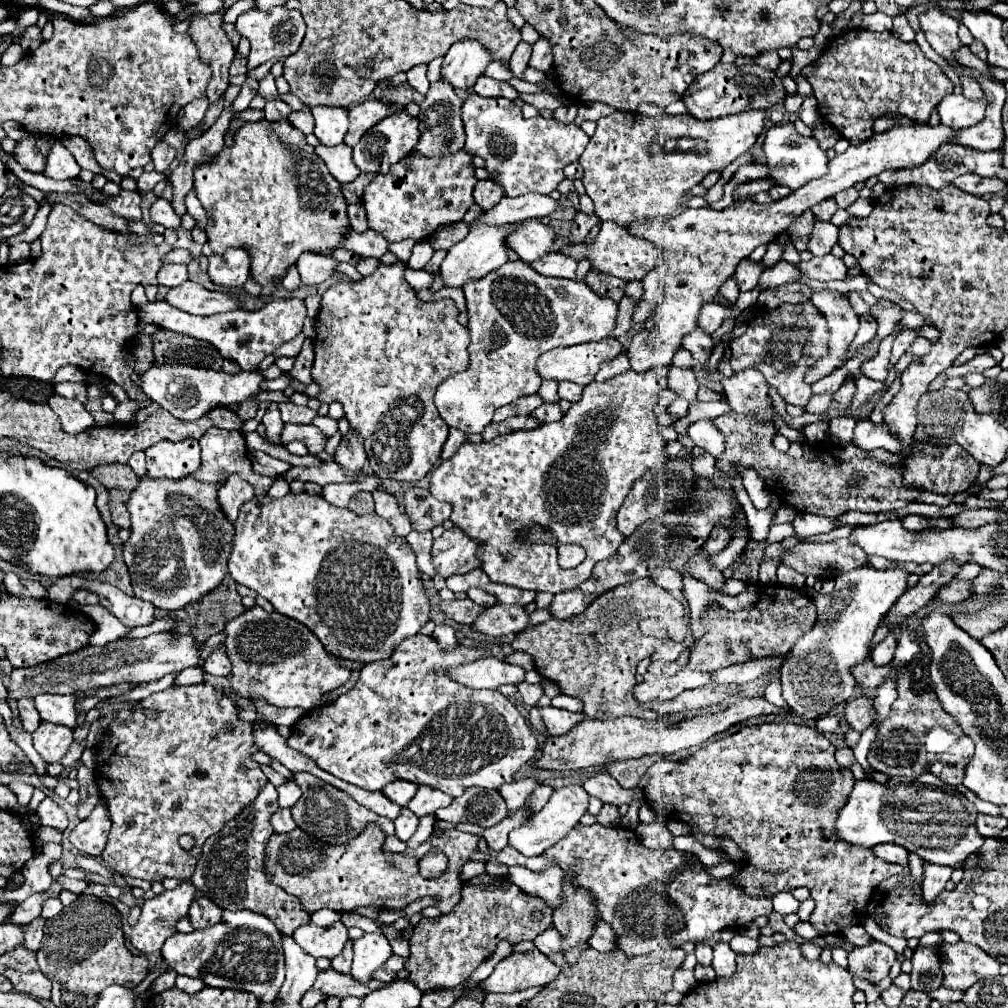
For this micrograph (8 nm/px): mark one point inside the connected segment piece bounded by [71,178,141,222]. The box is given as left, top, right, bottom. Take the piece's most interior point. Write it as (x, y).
(126, 205)

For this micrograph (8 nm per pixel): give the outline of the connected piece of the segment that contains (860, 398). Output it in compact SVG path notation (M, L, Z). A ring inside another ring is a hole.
M863 375L856 381L856 392L853 397L853 402L848 407L848 410L855 412L869 396L873 395L874 392L882 390L885 386L883 381L874 381Z

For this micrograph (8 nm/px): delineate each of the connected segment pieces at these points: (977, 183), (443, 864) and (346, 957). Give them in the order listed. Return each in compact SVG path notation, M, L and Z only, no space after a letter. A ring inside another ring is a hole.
M965 174L965 176L957 176L957 180L953 180L953 184L969 194L975 196L989 196L989 194L997 194L1001 192L1007 184L997 180L997 178L981 178L977 174Z
M429 852L427 856L423 856L421 864L419 864L419 872L425 879L434 879L439 877L447 870L447 860L443 852Z
M347 942L347 948L331 960L331 968L341 974L351 974L351 958L353 958L353 950L351 950L351 942Z

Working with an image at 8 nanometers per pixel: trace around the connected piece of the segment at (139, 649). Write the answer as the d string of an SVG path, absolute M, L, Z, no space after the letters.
M169 632L151 634L139 640L115 640L105 646L85 646L57 660L37 664L31 668L19 668L11 674L11 692L7 698L21 700L25 696L35 698L41 692L51 694L73 694L75 690L89 692L101 686L115 686L123 682L149 682L159 680L165 674L181 672L183 668L197 666L199 648L191 636L173 636Z

